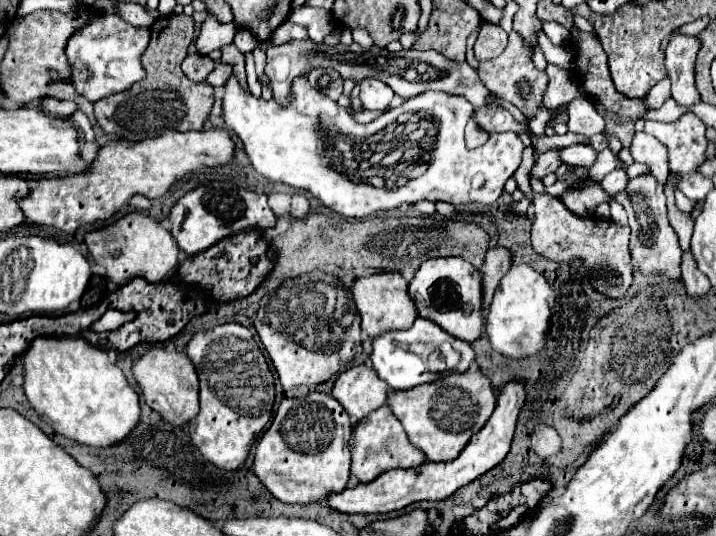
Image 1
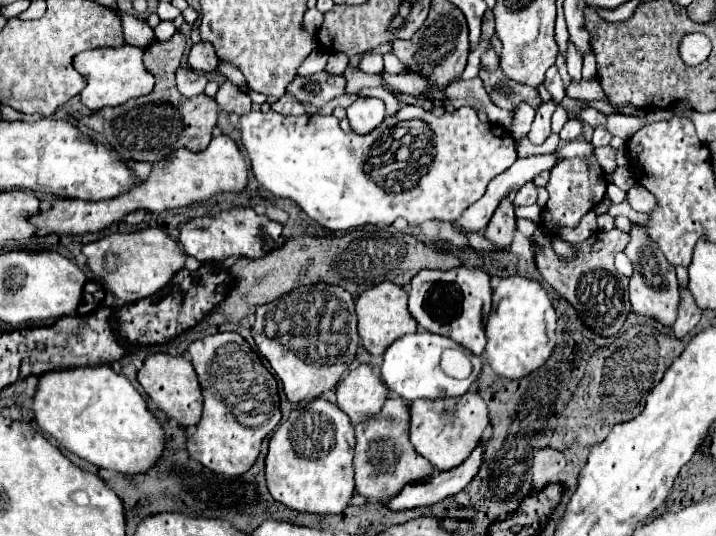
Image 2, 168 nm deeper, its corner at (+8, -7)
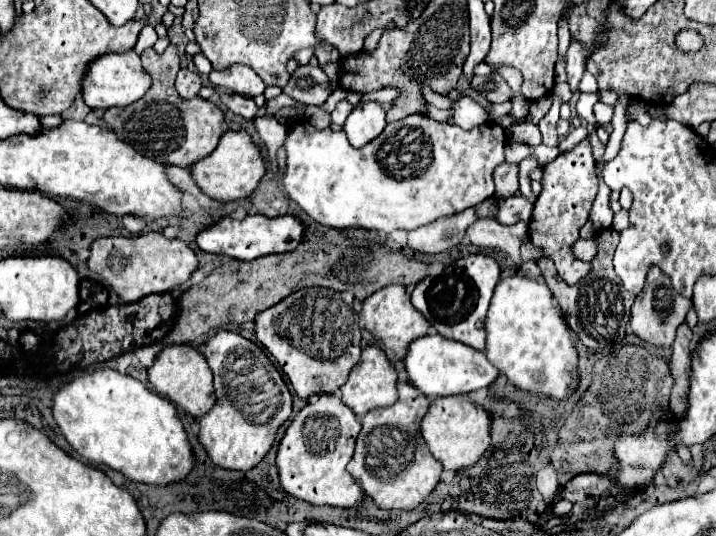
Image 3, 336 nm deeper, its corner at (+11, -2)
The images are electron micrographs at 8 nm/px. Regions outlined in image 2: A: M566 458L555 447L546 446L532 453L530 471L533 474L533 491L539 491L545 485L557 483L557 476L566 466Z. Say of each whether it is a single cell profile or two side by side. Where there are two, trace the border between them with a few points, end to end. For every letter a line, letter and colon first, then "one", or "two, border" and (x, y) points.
A: one

